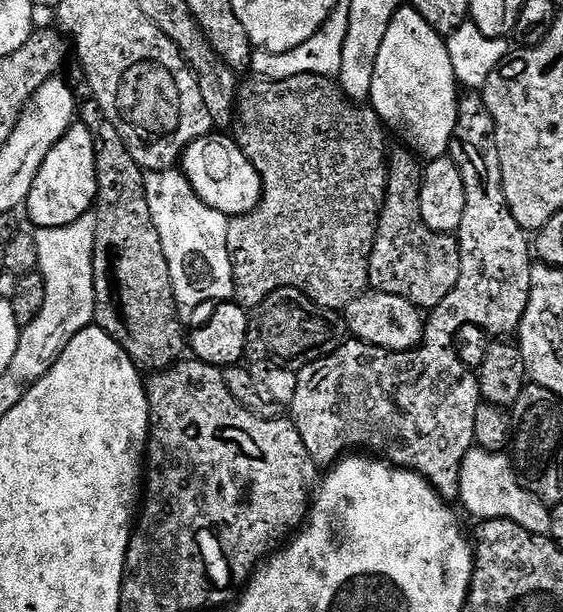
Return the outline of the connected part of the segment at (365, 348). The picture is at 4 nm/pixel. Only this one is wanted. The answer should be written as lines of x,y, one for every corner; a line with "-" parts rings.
471,91
466,95
460,96
459,114
457,115
457,127
455,128
455,138
451,141
449,157
455,162
460,171
461,180
465,187
465,213
461,219
460,227
457,230
459,238
459,254
461,255
461,275
457,279
457,287
445,295
445,299
437,308
430,310
423,327
423,343
415,349
410,349
404,353
394,353
388,349
382,349
376,345
367,345
358,339
348,339
344,341
343,346
337,352
331,353
321,361
314,361
312,365
302,366
298,370
297,395
293,395
289,406
289,420
295,424
301,439
305,443
305,451
315,460
316,466
330,467
340,460
344,455
352,451
370,451
380,458
386,459
392,466
409,469
412,473
421,474
435,488
435,494
442,497
444,501
451,503
459,496
459,480
461,479
461,463
465,455
473,448
475,444
475,432
473,423
477,423
477,407
481,403
479,395
479,379
474,372
471,373
463,366
463,361
459,358
459,353
455,350
455,332
463,329
466,325
476,325
479,329
488,329
491,335
511,335
516,332
525,315
525,307
529,303
529,287
531,286
531,266
533,264
533,245
529,240
528,230
522,229
513,219
509,211
509,203
505,199
503,190
503,176
501,175
501,159
497,151
495,142
495,124
493,115
489,115
489,107
485,107
482,96
478,92

